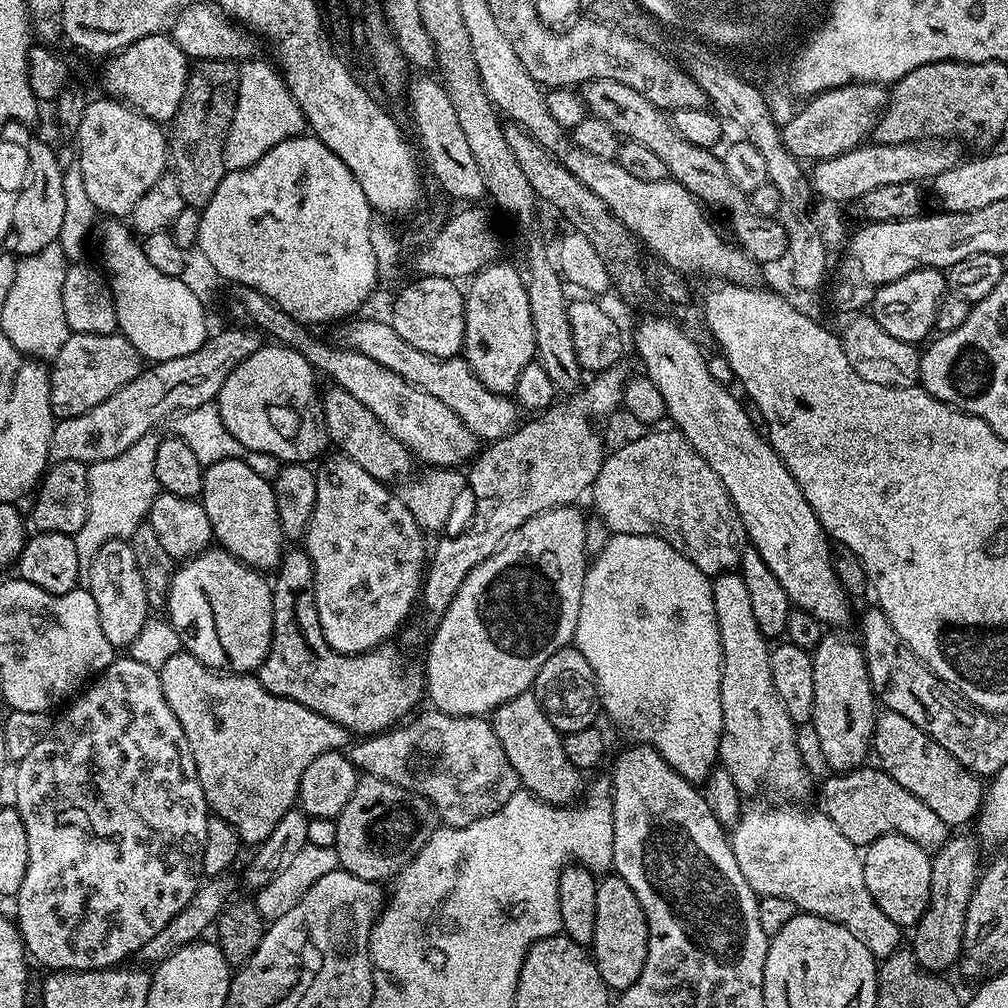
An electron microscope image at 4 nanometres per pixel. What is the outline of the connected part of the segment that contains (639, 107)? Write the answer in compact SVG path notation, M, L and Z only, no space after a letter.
M608 78L588 81L583 85L582 95L584 107L591 115L609 124L621 137L646 150L654 150L654 154L664 163L665 173L681 184L690 195L695 196L701 205L728 212L732 232L736 235L735 241L755 263L757 260L760 264L772 264L775 260L783 261L787 257L788 239L779 219L754 211L749 193L734 186L730 174L726 174L723 159L715 151L694 146L694 142L686 142L686 138L682 138L682 134L678 134L672 125L665 109L654 106L650 98L642 98L638 90L630 90L630 86L622 86L622 82Z

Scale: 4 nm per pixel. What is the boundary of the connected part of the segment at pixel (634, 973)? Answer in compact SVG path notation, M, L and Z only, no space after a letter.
M605 875L597 883L596 889L598 898L590 955L598 966L598 974L602 974L602 982L606 982L606 986L613 993L619 994L634 986L634 982L638 982L638 974L642 974L642 966L646 966L648 923L638 898L634 898L634 890L626 886L621 876Z

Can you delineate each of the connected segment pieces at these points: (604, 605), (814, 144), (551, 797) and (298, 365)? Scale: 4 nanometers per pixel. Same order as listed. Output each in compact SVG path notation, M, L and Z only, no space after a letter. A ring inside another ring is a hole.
M617 532L609 535L606 542L606 550L602 550L602 554L591 557L588 565L588 573L584 579L582 586L582 606L578 606L578 626L576 627L576 635L574 637L574 647L580 651L582 658L586 658L586 662L590 662L590 666L596 675L596 688L600 692L600 702L603 711L608 711L608 716L625 732L628 736L633 736L633 741L642 744L651 744L652 747L658 750L658 754L662 754L662 758L666 758L666 762L678 774L682 774L682 778L693 782L703 782L708 779L712 773L712 769L717 767L718 757L720 754L720 735L722 734L722 694L720 693L720 667L724 659L722 658L722 642L718 634L718 618L714 614L714 594L712 593L712 580L702 570L698 570L698 566L694 566L694 562L690 562L690 558L686 558L678 550L674 550L674 546L670 546L668 541L658 538L657 536L643 536L642 534L622 534Z
M845 84L842 87L828 89L817 96L811 97L802 111L800 111L790 122L784 124L781 129L781 136L787 149L799 160L810 162L840 156L862 144L875 129L875 124L883 108L887 104L887 91L883 85L870 84L867 87L863 84Z
M529 690L518 694L510 702L498 706L496 711L491 713L490 723L494 734L498 734L498 742L502 742L502 750L506 750L506 758L510 758L510 766L514 766L518 774L523 791L531 792L538 799L545 800L547 804L568 806L575 801L572 799L580 788L581 769L575 768L570 758L566 758L562 733L553 726L550 718L546 718L542 706L536 700L535 691Z
M265 343L222 382L218 397L222 422L249 452L270 454L284 464L315 461L330 444L316 380L317 373L302 354L280 343Z

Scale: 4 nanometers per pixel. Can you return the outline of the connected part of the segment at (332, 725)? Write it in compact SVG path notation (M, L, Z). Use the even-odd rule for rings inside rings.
M183 650L167 659L159 674L162 694L166 694L166 702L170 702L174 718L182 722L186 742L190 742L196 777L202 786L209 813L215 819L225 820L234 826L245 845L259 846L270 838L282 816L297 803L302 774L306 774L306 766L310 766L318 754L339 752L353 743L353 733L338 726L338 722L330 722L330 718L290 698L270 694L255 675L213 670Z

